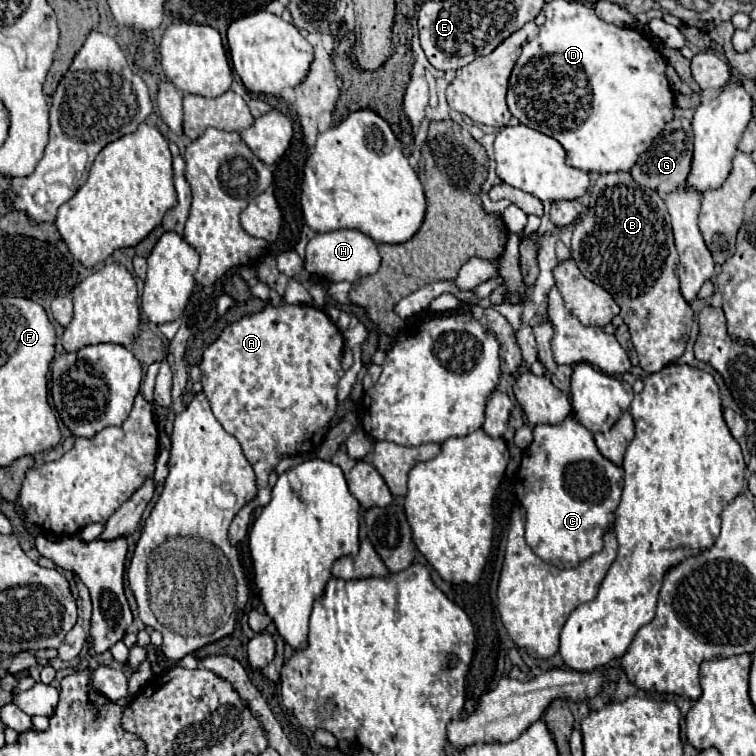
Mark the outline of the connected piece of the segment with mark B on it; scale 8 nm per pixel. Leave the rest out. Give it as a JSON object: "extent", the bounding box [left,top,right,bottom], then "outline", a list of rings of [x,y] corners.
{"extent":[572,173,692,373],"outline":[[[628,173],[600,175],[590,191],[588,213],[574,229],[572,259],[584,277],[604,287],[620,305],[620,317],[630,327],[640,367],[646,373],[656,373],[682,357],[692,327],[692,309],[680,293],[670,215],[656,191],[636,187]]]}

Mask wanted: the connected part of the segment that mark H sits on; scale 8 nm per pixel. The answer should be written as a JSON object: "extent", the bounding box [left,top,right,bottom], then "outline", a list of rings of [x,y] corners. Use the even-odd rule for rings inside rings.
{"extent":[306,229,380,281],"outline":[[[338,229],[330,233],[316,233],[306,245],[306,271],[310,275],[324,277],[328,281],[358,281],[360,277],[372,275],[380,267],[380,255],[376,243],[362,231]]]}

